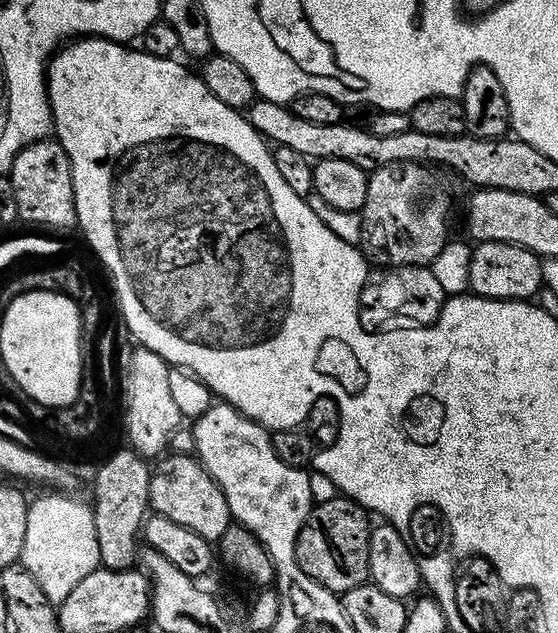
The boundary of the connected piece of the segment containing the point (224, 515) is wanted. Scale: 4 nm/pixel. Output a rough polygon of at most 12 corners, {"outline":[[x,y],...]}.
{"outline":[[195,455],[151,469],[151,511],[210,542],[233,519]]}

